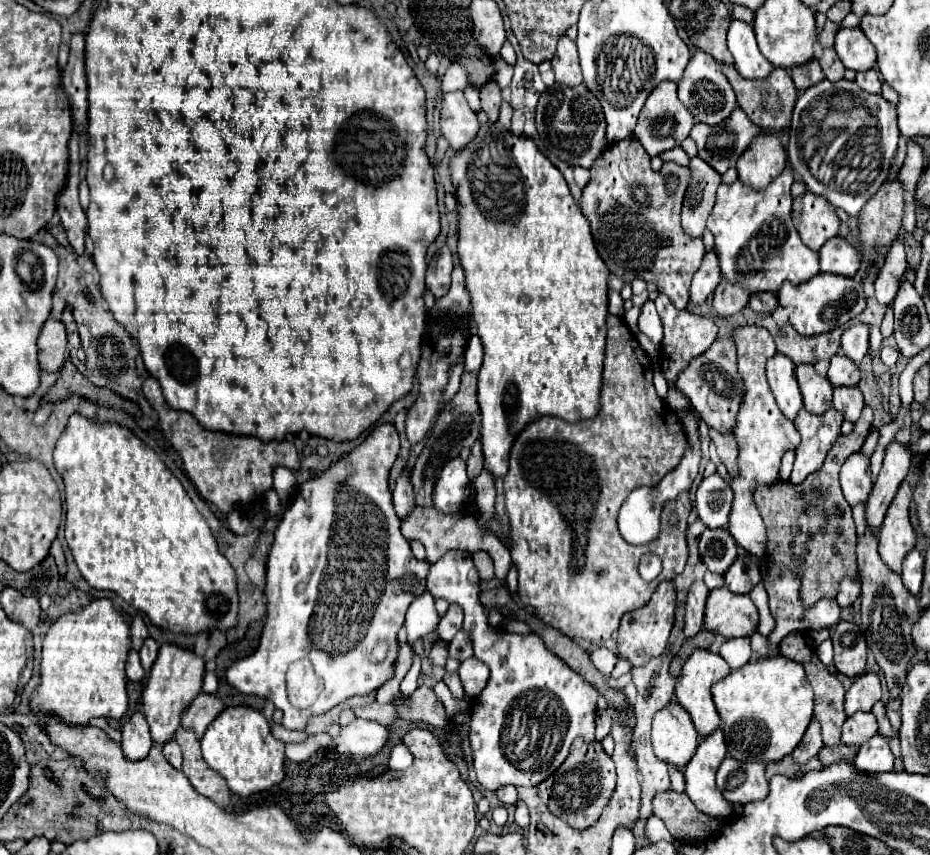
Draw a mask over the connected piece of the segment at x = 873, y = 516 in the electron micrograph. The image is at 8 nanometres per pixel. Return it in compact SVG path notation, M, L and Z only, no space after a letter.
M892 440L886 446L882 470L878 474L878 480L872 488L872 494L870 494L868 506L866 506L866 520L870 522L870 526L880 528L884 514L886 514L898 486L902 484L902 480L908 474L910 460L912 460L912 454L910 454L908 444Z

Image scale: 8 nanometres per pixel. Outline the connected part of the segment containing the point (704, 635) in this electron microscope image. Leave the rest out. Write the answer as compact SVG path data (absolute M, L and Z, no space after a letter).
M706 630L698 632L694 638L686 638L686 642L682 644L682 648L674 656L674 662L670 662L670 674L674 674L674 678L678 678L680 670L682 670L682 664L692 654L692 650L696 650L696 648L708 648L712 644L712 640L714 640L714 634L706 632Z

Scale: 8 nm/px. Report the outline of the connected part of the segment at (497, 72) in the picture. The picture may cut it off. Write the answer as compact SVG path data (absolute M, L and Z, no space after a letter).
M494 56L492 64L494 64L494 80L500 84L500 88L506 88L510 84L510 80L512 80L514 66L506 64L500 56Z

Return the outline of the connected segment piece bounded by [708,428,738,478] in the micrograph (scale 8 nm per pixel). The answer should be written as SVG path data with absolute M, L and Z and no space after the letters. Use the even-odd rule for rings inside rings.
M712 428L708 430L708 434L710 434L710 438L712 438L712 442L714 442L716 450L718 450L720 460L726 464L730 478L732 478L732 476L736 476L736 474L738 474L738 466L736 466L736 456L738 456L738 450L736 450L734 436L732 436L732 434L722 434L722 432L712 430Z

